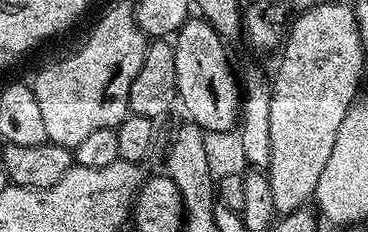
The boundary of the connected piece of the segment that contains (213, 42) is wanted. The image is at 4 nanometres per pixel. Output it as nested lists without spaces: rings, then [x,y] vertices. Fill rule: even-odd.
[[[190,17],[174,36],[174,70],[178,77],[178,103],[191,122],[204,132],[232,131],[241,118],[242,87],[228,68],[225,40],[203,17]]]

